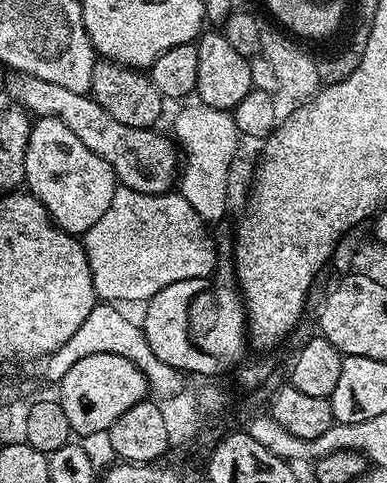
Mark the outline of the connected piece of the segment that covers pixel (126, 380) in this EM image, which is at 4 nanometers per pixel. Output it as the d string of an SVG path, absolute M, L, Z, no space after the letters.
M99 352L84 356L65 373L62 382L56 386L56 401L64 408L68 424L75 435L105 435L128 408L147 401L148 387L140 368L131 360L112 352Z

